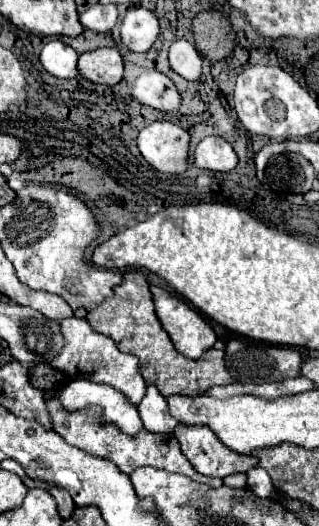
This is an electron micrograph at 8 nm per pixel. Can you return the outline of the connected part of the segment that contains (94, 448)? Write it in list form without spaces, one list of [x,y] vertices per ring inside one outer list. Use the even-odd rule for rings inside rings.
[[[47,402],[47,408],[49,408],[51,420],[53,420],[53,430],[57,434],[61,434],[67,444],[81,448],[81,450],[89,452],[91,456],[111,460],[125,474],[131,474],[131,470],[139,468],[139,466],[153,466],[153,468],[163,468],[167,472],[185,474],[191,480],[209,484],[211,488],[219,488],[223,484],[221,478],[201,476],[199,472],[195,472],[195,468],[189,464],[189,460],[181,452],[177,438],[161,438],[161,434],[149,434],[147,430],[143,430],[137,438],[125,438],[125,434],[121,434],[119,430],[113,430],[113,426],[97,426],[97,422],[93,422],[93,418],[89,418],[89,414],[67,414],[67,410],[61,410],[61,406],[57,406],[55,402]]]

